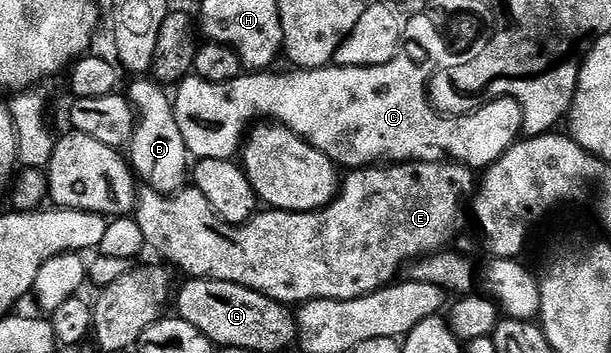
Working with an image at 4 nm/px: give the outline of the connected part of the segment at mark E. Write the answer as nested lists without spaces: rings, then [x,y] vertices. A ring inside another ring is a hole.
[[[440,159],[437,161],[405,161],[402,163],[376,163],[368,165],[362,169],[352,169],[342,178],[341,188],[338,197],[330,201],[324,209],[315,209],[311,213],[290,213],[284,209],[268,208],[266,211],[256,212],[251,220],[244,225],[230,225],[225,219],[221,219],[213,211],[213,203],[201,195],[201,191],[194,187],[184,187],[177,193],[164,195],[154,191],[143,191],[139,194],[139,203],[133,214],[135,221],[141,227],[143,240],[148,246],[151,245],[164,257],[164,262],[173,261],[180,265],[185,272],[191,273],[195,279],[210,279],[212,281],[228,281],[249,287],[253,291],[263,293],[267,297],[272,297],[275,301],[282,301],[288,307],[298,306],[304,301],[313,299],[357,299],[369,295],[373,291],[383,289],[392,284],[400,276],[399,268],[427,254],[444,248],[443,245],[455,233],[455,228],[459,225],[459,216],[463,213],[463,204],[468,204],[469,198],[476,192],[477,177],[466,165],[461,165],[457,161],[450,159]]]

